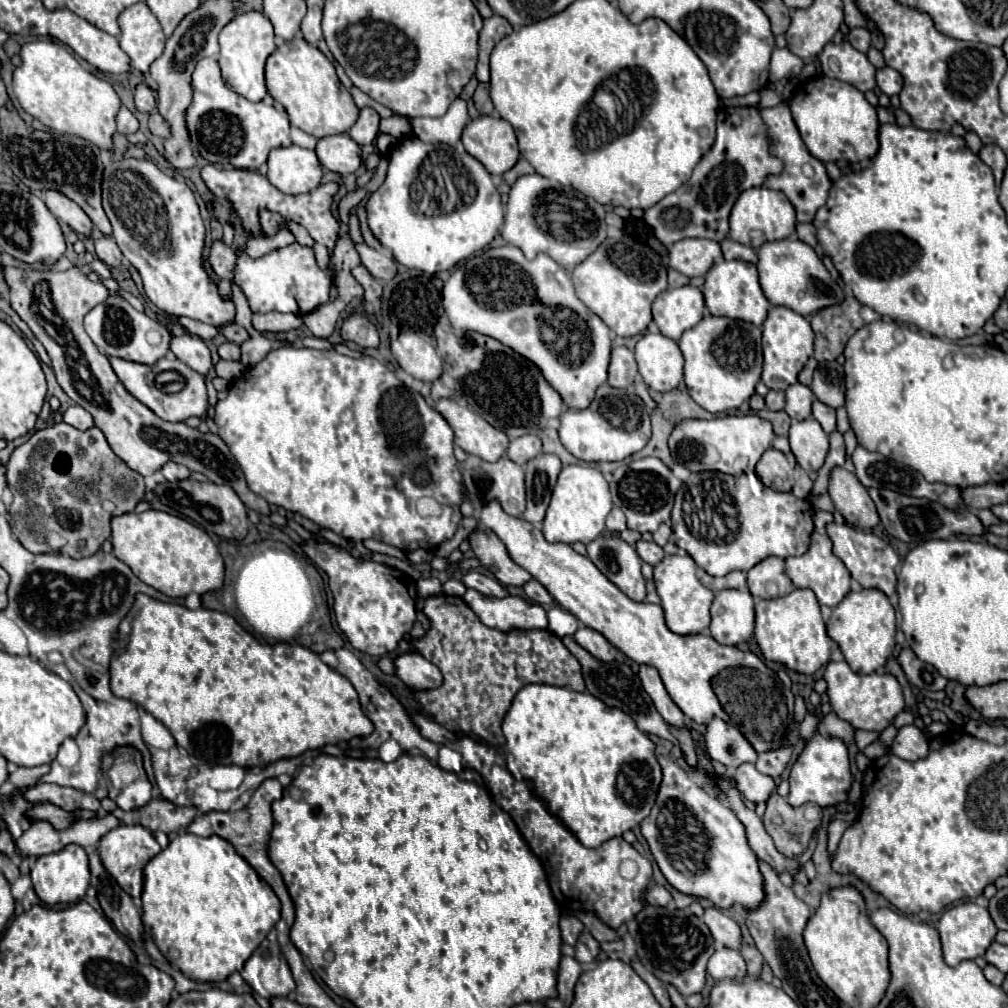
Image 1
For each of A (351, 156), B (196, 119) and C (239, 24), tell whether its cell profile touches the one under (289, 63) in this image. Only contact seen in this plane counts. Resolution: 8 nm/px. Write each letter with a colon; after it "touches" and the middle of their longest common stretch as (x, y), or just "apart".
A: touches (332, 134)
B: touches (287, 115)
C: touches (264, 71)

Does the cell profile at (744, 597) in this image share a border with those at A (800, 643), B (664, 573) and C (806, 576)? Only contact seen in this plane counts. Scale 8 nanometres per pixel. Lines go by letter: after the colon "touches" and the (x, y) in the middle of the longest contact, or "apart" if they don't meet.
A: touches (755, 618)
B: touches (709, 612)
C: apart

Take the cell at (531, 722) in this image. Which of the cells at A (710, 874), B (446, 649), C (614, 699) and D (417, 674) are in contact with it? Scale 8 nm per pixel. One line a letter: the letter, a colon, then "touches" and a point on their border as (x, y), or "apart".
A: touches (661, 776)
B: touches (525, 686)
C: touches (619, 709)
D: apart

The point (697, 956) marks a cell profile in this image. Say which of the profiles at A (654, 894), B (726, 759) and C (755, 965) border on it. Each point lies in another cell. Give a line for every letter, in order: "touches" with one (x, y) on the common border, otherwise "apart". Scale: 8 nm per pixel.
A: touches (659, 906)
B: apart
C: apart

